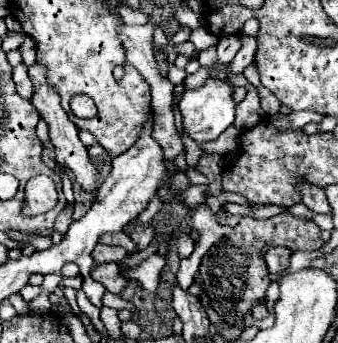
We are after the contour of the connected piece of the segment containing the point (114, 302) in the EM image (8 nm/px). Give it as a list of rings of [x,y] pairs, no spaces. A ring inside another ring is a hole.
[[[105,292],[103,294],[103,306],[109,306],[109,308],[115,308],[115,310],[121,310],[121,308],[127,308],[127,310],[133,310],[129,302],[121,300],[117,294],[111,294],[111,292]]]

